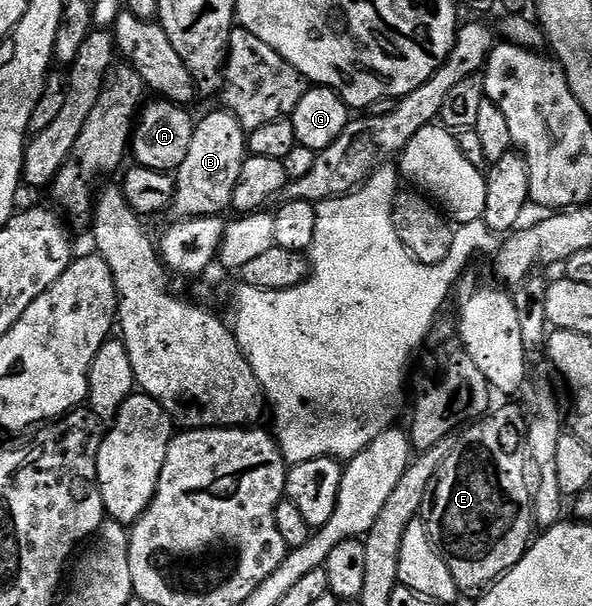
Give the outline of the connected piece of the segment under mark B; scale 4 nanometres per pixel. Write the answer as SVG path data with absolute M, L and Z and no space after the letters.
M220 111L221 113L209 113L205 118L196 122L193 138L191 139L191 148L187 150L187 159L183 159L183 163L175 170L175 180L177 183L177 193L173 197L171 206L172 212L178 213L178 218L188 219L190 217L215 217L224 214L224 209L228 210L233 204L233 192L235 191L235 183L239 179L239 171L243 167L247 156L247 130L241 126L235 119L235 115L231 115L228 111Z

